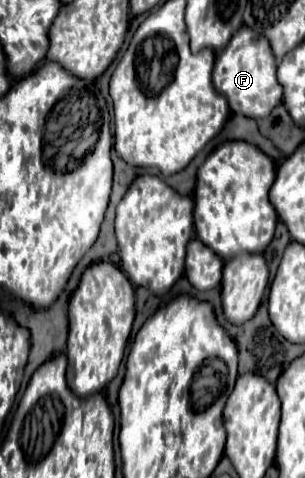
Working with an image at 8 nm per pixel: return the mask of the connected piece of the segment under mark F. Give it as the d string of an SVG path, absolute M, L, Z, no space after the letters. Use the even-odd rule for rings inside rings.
M241 27L231 37L223 53L219 53L215 59L213 87L217 93L225 95L233 113L253 119L267 117L273 111L273 107L281 103L283 97L283 87L277 81L277 65L269 41L253 33L249 27Z

